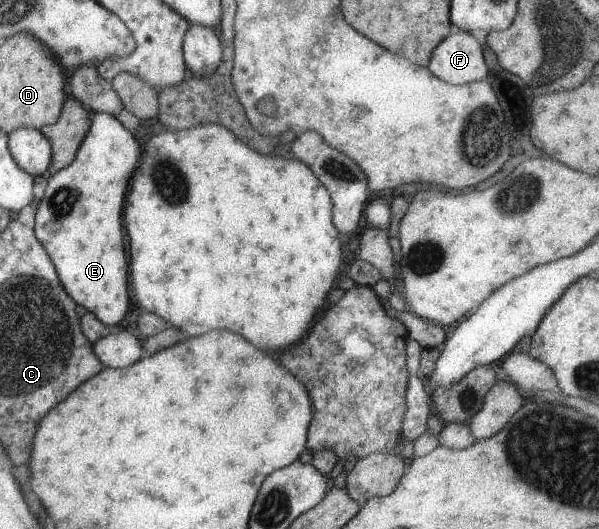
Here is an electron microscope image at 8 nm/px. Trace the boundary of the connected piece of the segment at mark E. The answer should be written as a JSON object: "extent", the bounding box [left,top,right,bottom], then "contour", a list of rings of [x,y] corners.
{"extent":[33,111,140,326],"contour":[[[89,111],[90,125],[82,138],[74,159],[60,171],[53,173],[38,202],[33,227],[36,239],[46,250],[64,291],[76,305],[92,312],[107,326],[118,323],[128,309],[128,283],[126,283],[126,253],[122,237],[122,211],[126,189],[134,167],[140,159],[140,145],[132,133],[115,117],[102,112]]]}

